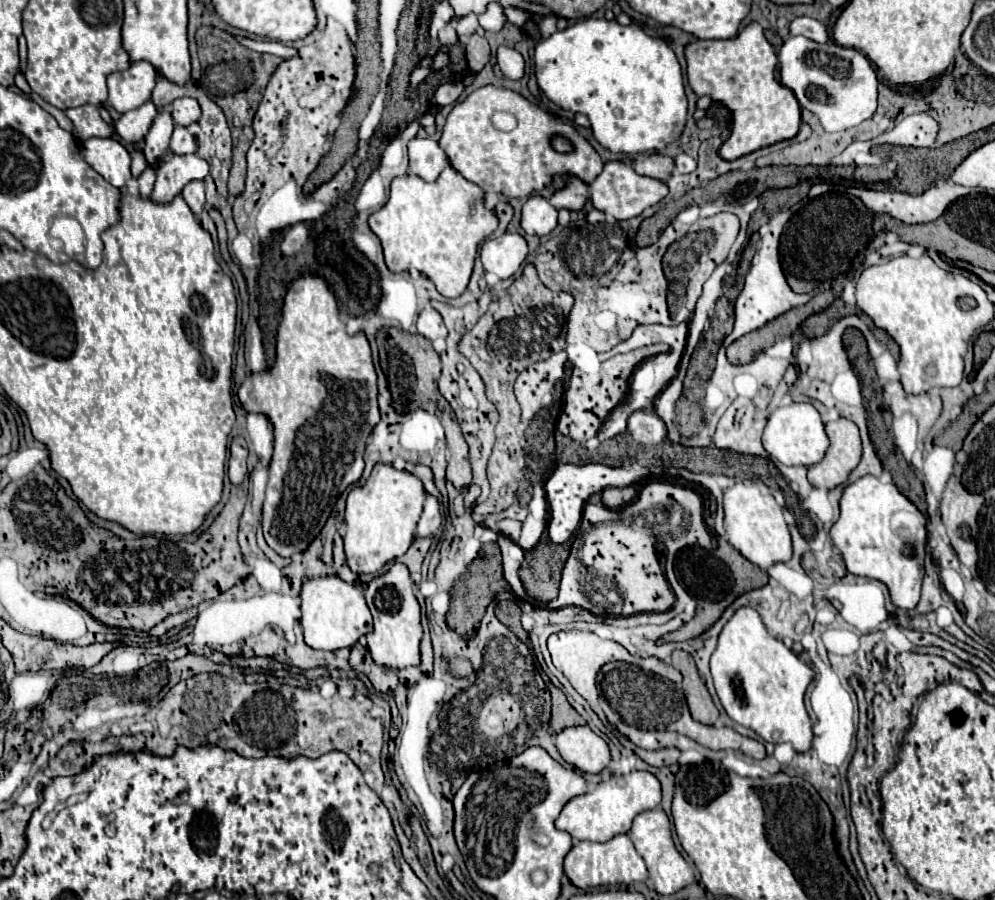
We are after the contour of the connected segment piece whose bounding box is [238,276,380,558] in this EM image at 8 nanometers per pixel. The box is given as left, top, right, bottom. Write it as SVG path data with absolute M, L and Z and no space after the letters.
M298 278L290 284L286 298L284 298L284 308L282 308L282 322L278 326L278 342L276 342L276 362L268 372L260 372L260 374L250 374L244 384L238 390L238 398L240 404L244 406L246 412L254 412L254 414L264 414L272 426L274 426L274 454L270 460L270 474L268 474L268 486L266 486L266 500L264 500L264 510L262 510L262 530L264 530L264 538L268 542L268 546L282 558L292 558L296 554L306 552L306 548L310 546L310 542L320 534L322 526L326 524L338 496L346 490L346 486L350 484L358 484L362 470L364 470L364 446L366 446L366 438L370 436L372 428L378 424L380 420L380 412L378 412L378 402L376 402L376 372L374 372L374 364L372 364L372 352L368 346L368 340L364 338L364 334L356 334L356 336L348 336L344 324L338 318L338 306L336 306L336 298L332 298L332 294L328 294L328 286L324 286L324 282L320 282L320 278Z

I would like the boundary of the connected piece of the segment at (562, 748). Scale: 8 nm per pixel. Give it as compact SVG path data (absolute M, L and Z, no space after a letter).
M588 724L564 728L556 734L556 748L560 756L582 772L596 774L610 762L608 744L590 730Z

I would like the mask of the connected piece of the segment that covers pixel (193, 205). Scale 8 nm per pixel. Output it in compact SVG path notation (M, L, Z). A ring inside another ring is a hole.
M200 180L186 184L184 190L182 190L182 198L186 200L192 214L198 216L202 212L202 208L204 208L204 184Z

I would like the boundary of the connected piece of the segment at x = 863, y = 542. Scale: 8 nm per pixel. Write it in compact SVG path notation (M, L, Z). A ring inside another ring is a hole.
M885 469L879 477L862 476L848 484L840 496L840 518L832 524L830 538L850 574L880 580L888 586L896 608L914 610L924 576L926 518L892 482L892 475Z

